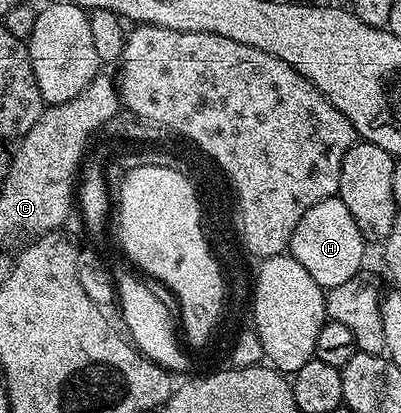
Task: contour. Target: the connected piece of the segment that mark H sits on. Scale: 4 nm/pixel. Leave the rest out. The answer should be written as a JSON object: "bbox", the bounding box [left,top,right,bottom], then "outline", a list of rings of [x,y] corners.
{"bbox":[290,198,366,290],"outline":[[[333,198],[318,202],[318,206],[310,206],[310,210],[302,214],[302,222],[294,226],[290,254],[310,270],[310,278],[314,278],[320,288],[327,290],[342,286],[342,282],[350,282],[350,278],[365,267],[364,247],[366,241],[358,230],[358,222],[354,222],[350,210],[346,210],[339,198]]]}

